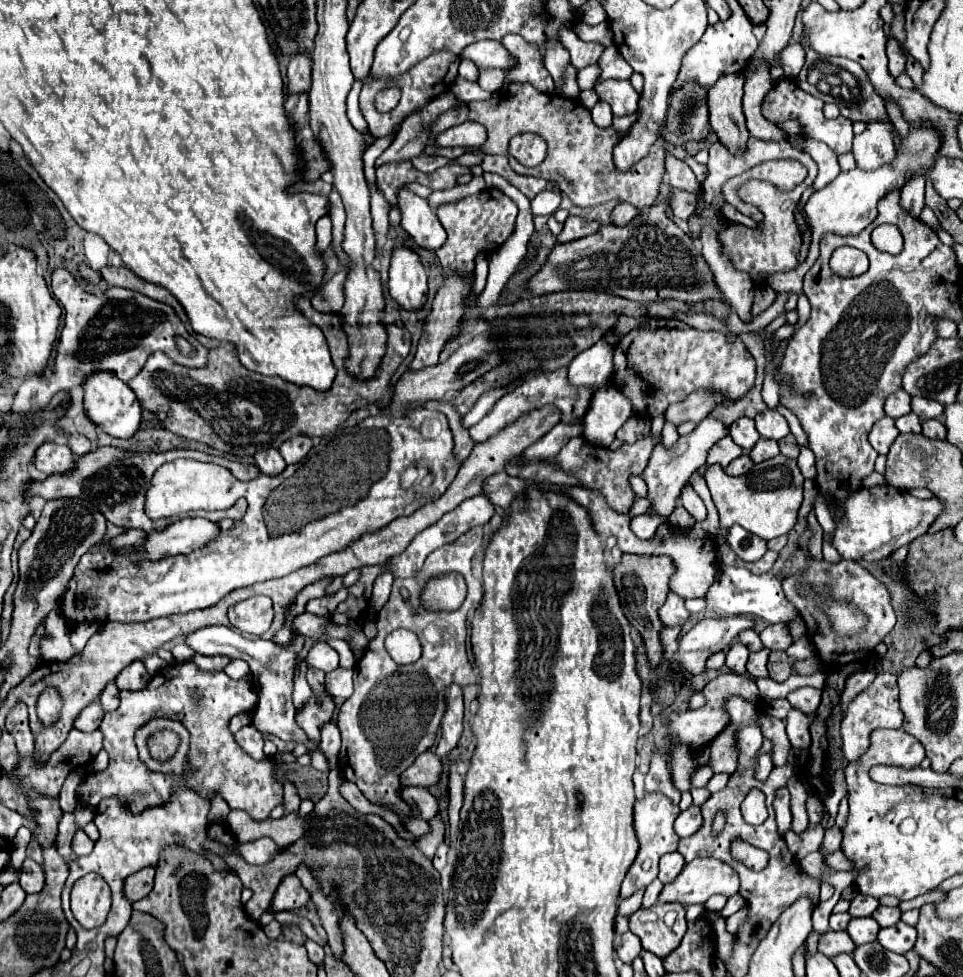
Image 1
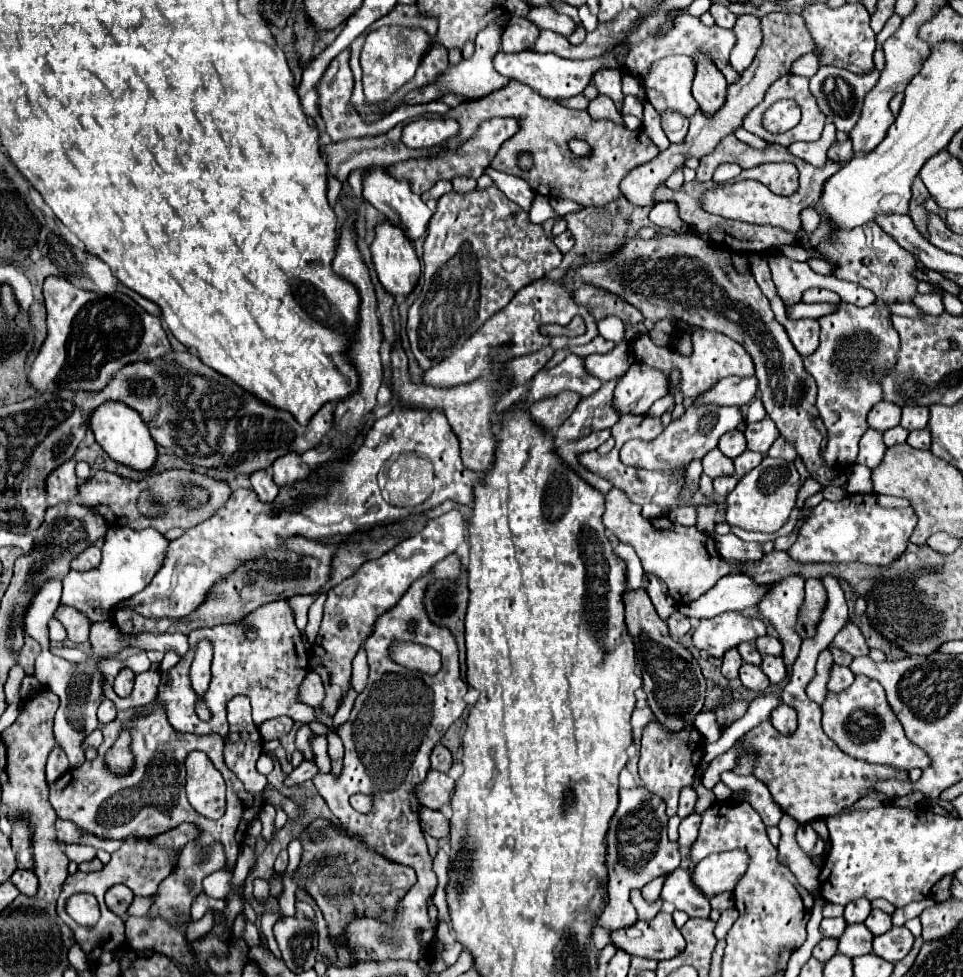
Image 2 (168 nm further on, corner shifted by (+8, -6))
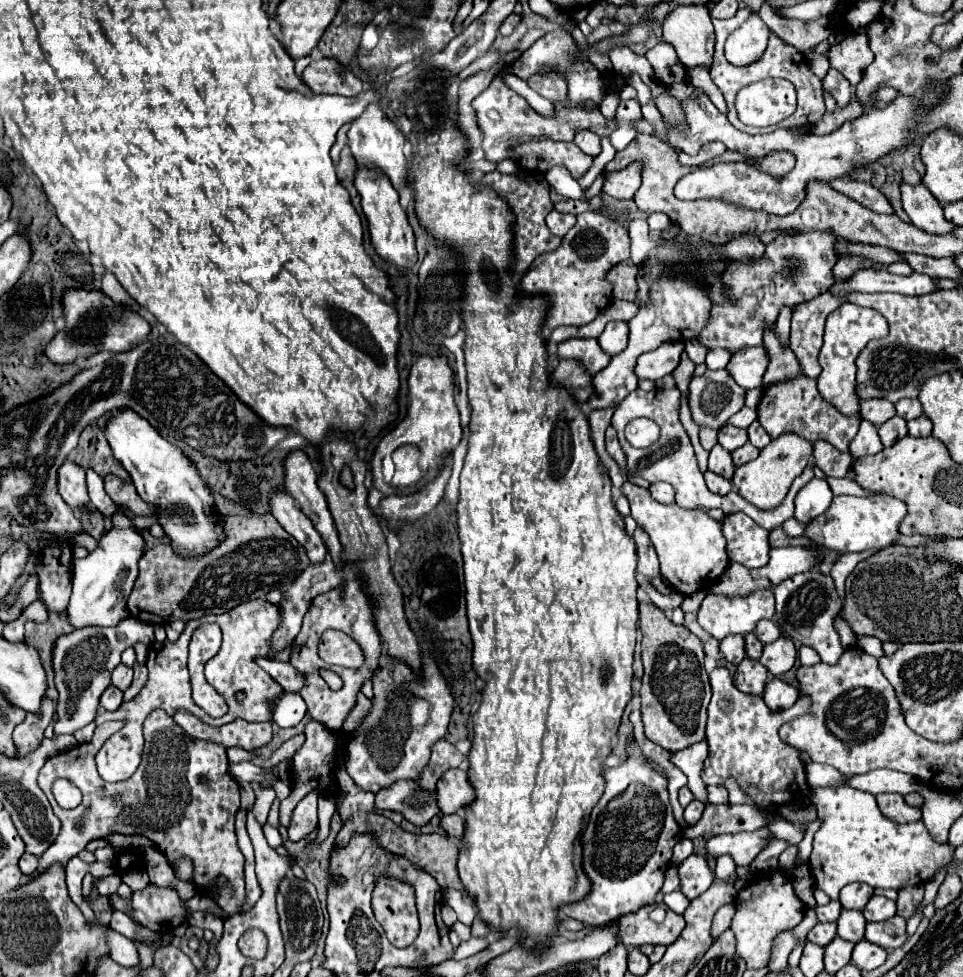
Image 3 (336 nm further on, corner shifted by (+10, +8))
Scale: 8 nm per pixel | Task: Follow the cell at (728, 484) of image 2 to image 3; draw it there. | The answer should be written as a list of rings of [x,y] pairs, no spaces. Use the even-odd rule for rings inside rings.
[[[706,471],[704,477],[706,477],[706,485],[708,485],[708,489],[714,491],[714,493],[726,495],[726,493],[732,489],[732,483],[730,483],[726,477],[720,477],[720,475],[712,473],[712,471]]]

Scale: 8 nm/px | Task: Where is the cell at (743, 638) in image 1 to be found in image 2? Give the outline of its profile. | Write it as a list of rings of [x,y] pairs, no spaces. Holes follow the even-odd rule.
[[[740,643],[740,645],[738,645],[738,651],[740,651],[740,655],[742,655],[742,659],[744,659],[746,663],[752,663],[752,665],[760,665],[760,663],[762,663],[762,657],[760,657],[760,653],[756,651],[754,643]]]

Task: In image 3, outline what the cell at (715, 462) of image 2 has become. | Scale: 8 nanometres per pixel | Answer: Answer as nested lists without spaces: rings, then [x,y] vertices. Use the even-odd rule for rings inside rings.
[[[714,445],[712,451],[710,451],[710,459],[708,459],[708,469],[730,479],[732,473],[734,473],[734,463],[732,463],[732,457],[728,451],[722,449],[722,445]]]

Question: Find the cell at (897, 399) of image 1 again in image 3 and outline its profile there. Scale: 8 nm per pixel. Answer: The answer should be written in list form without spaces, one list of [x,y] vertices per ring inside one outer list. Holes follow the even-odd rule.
[[[864,399],[864,401],[860,401],[860,411],[862,411],[862,419],[866,419],[874,425],[882,425],[884,421],[888,421],[896,415],[894,403],[884,401],[884,399]]]

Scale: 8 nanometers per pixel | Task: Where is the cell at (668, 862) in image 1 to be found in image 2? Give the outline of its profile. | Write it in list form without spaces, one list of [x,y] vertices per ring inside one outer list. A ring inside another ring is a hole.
[[[676,869],[668,875],[662,887],[662,899],[674,903],[676,909],[690,917],[710,917],[710,899],[694,885],[692,875],[684,869]]]

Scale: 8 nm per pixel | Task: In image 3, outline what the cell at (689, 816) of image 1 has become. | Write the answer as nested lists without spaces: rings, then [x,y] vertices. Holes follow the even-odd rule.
[[[694,799],[694,801],[684,809],[684,821],[686,821],[686,823],[690,823],[690,825],[694,825],[694,823],[700,819],[702,811],[704,811],[704,803]]]

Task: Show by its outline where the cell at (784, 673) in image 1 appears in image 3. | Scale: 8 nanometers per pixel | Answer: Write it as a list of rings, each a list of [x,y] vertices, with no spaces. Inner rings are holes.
[[[780,637],[774,643],[768,643],[764,647],[764,653],[760,657],[760,661],[764,663],[764,667],[772,673],[772,675],[782,675],[786,673],[794,661],[796,661],[796,647],[790,639]]]

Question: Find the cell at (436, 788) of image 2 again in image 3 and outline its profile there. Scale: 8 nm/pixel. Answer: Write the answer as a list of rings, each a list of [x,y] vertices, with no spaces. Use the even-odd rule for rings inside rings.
[[[448,769],[436,783],[436,801],[442,813],[456,813],[460,807],[474,799],[474,791],[468,783],[468,775],[462,769]]]

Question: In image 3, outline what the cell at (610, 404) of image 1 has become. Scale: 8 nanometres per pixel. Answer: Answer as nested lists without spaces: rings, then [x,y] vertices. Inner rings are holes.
[[[670,341],[670,343],[664,343],[660,345],[658,349],[654,351],[648,351],[648,353],[642,353],[638,357],[638,363],[636,363],[636,377],[638,379],[650,379],[650,381],[660,381],[662,377],[670,375],[678,361],[680,361],[680,353],[684,351],[684,343],[680,341]]]

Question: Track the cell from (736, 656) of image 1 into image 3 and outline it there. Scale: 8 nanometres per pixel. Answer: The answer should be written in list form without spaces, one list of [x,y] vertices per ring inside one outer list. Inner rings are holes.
[[[728,635],[726,639],[720,641],[720,651],[722,651],[722,655],[724,655],[726,661],[738,665],[746,657],[744,637],[742,635]]]

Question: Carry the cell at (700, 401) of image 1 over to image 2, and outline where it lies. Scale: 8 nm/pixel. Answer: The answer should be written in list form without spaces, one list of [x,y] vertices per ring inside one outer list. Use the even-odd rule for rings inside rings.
[[[724,377],[720,379],[714,389],[700,395],[694,405],[700,403],[714,403],[714,405],[746,405],[758,391],[758,379],[752,377]]]

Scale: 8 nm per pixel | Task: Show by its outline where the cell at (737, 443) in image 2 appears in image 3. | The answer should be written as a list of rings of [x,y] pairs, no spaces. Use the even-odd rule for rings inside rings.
[[[724,425],[720,431],[718,431],[718,443],[726,449],[726,451],[734,451],[738,447],[742,447],[744,443],[748,441],[748,433],[740,427],[734,427],[734,425]]]

